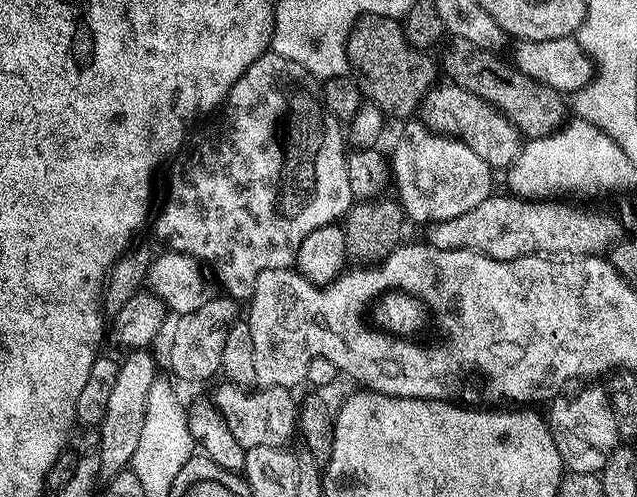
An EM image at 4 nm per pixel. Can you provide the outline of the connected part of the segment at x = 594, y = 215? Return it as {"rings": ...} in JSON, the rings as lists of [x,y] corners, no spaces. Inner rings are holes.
{"rings":[[[493,194],[487,196],[474,210],[466,210],[458,218],[444,220],[441,224],[431,225],[427,229],[427,243],[433,248],[442,250],[458,250],[465,248],[471,252],[481,252],[495,260],[513,260],[519,256],[547,256],[549,258],[579,258],[582,256],[598,256],[607,253],[617,243],[616,235],[620,232],[620,224],[612,216],[604,212],[591,212],[588,208],[571,208],[560,202],[541,202],[539,200],[517,199],[511,194]]]}

